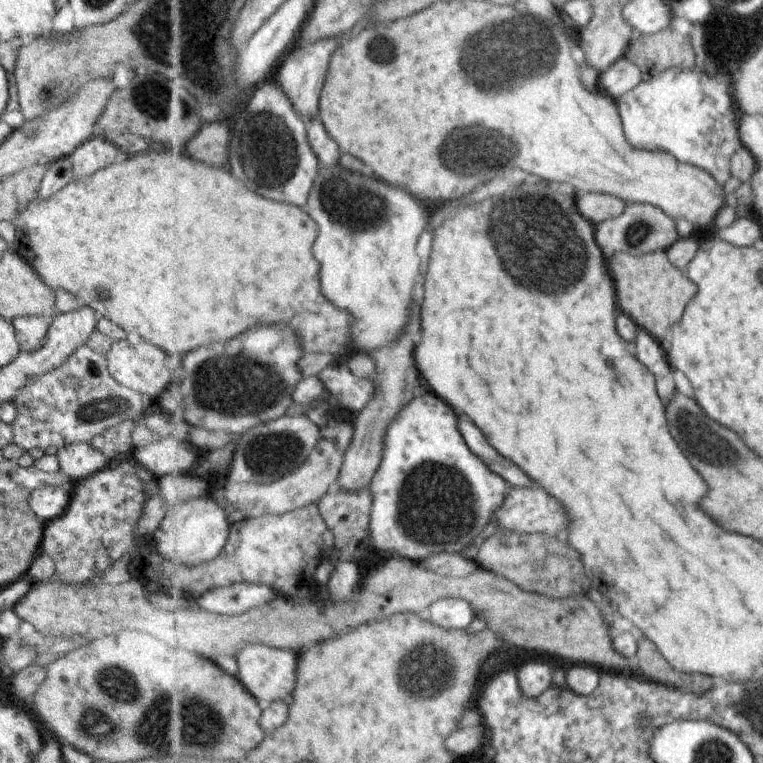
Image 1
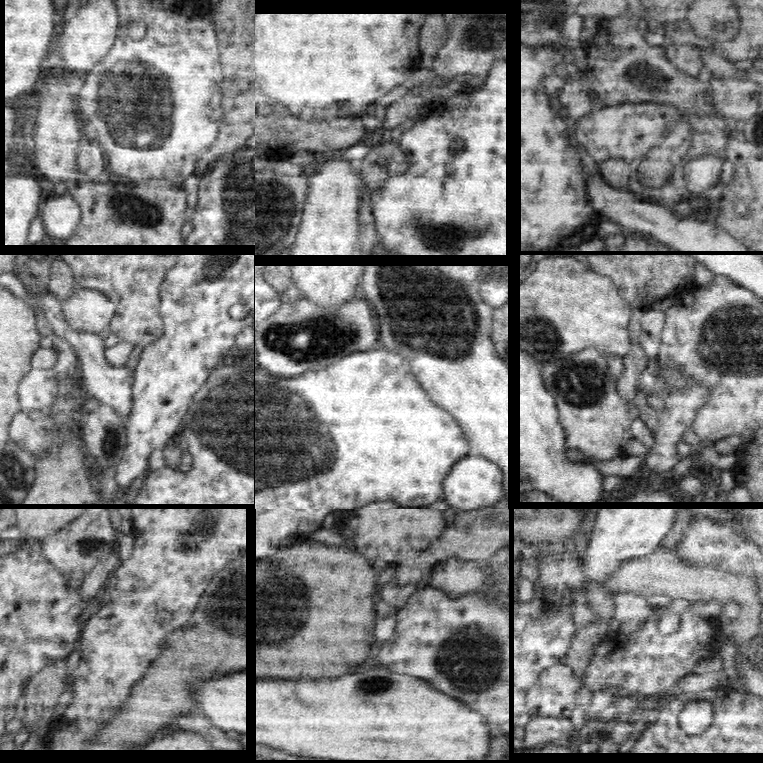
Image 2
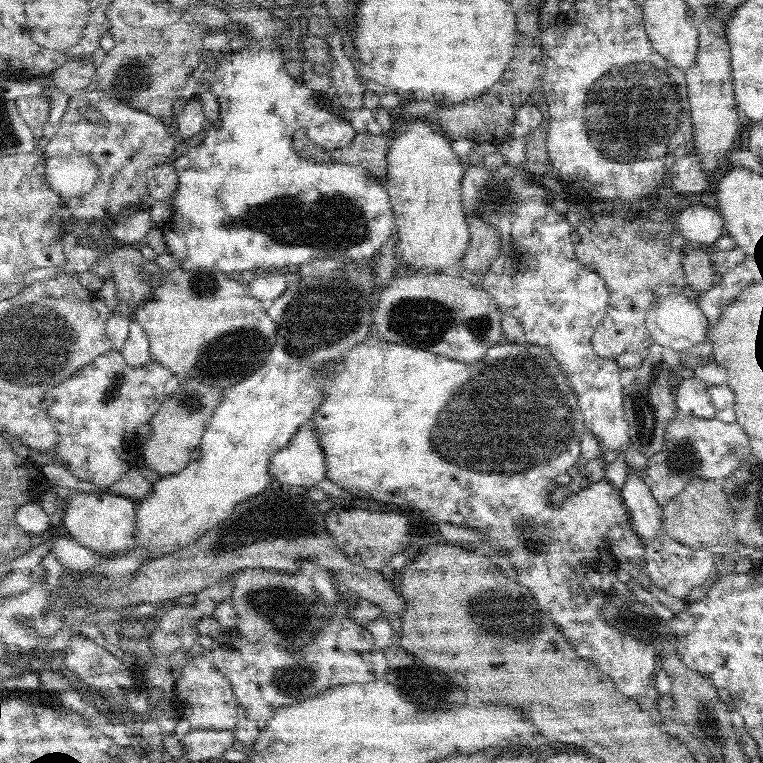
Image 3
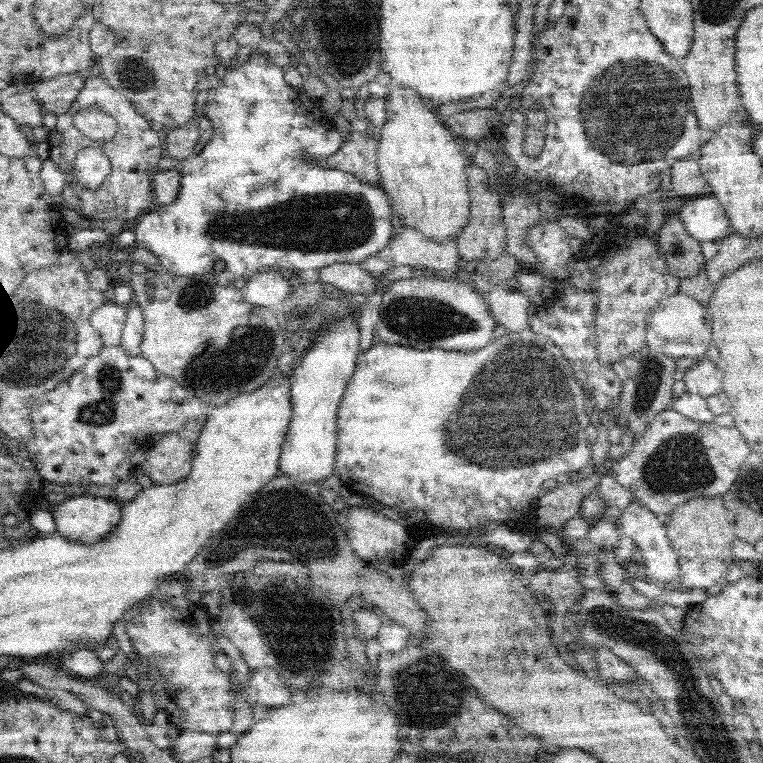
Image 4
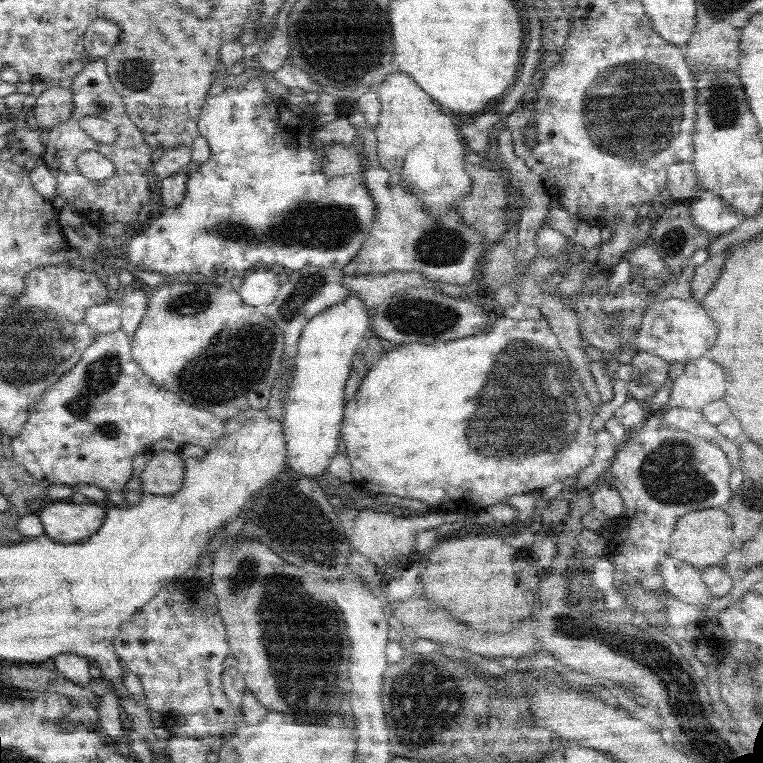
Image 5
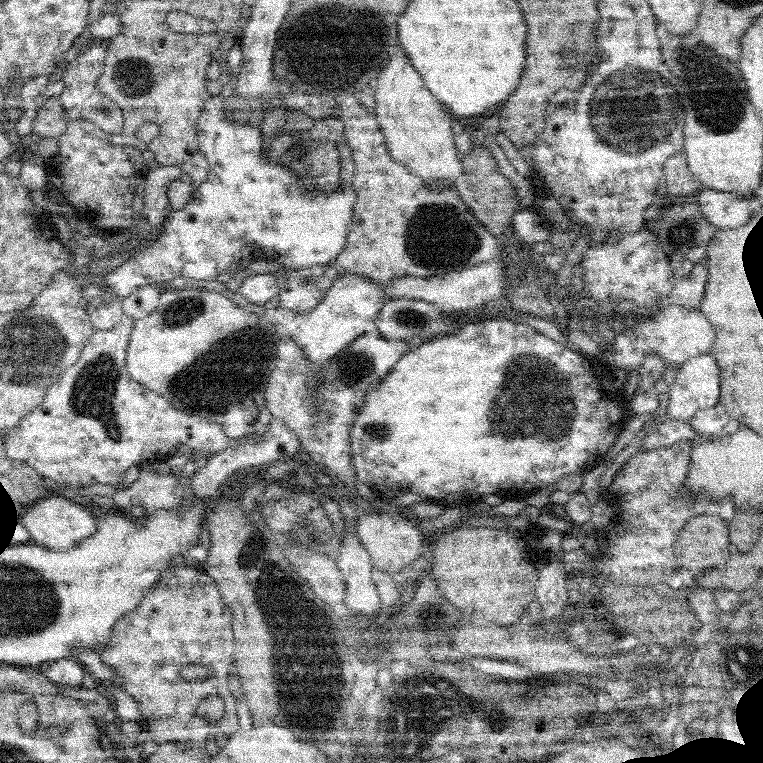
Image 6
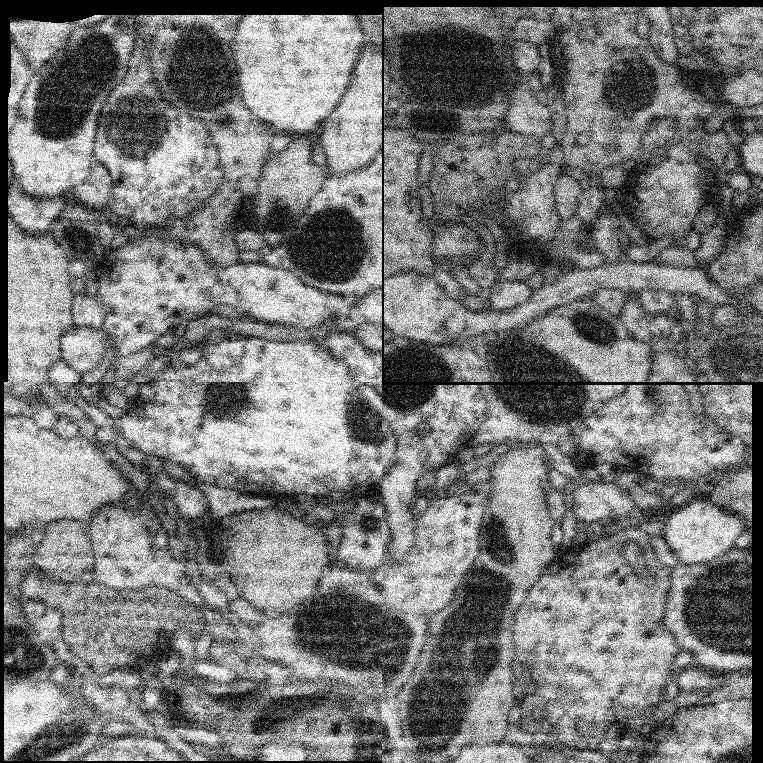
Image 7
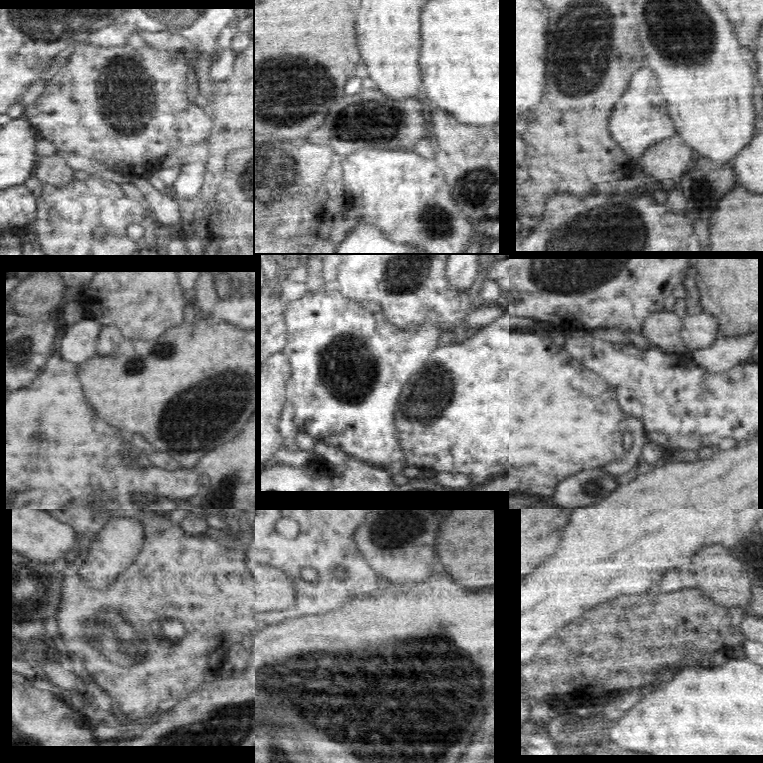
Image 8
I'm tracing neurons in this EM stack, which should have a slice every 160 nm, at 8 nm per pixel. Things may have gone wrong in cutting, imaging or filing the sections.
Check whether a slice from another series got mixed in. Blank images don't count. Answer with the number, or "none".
1

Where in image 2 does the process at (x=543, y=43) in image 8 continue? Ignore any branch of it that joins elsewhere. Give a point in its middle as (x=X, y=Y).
(x=349, y=32)

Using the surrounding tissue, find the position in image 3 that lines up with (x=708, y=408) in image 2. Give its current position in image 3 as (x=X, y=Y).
(x=65, y=415)

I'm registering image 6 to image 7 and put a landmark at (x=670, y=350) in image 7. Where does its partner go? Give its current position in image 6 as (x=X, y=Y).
(x=94, y=344)

